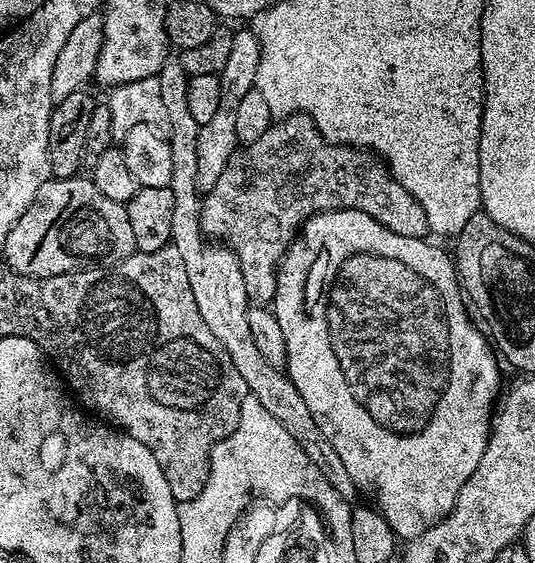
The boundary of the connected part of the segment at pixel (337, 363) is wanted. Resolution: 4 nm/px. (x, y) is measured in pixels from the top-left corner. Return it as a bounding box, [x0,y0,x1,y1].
[271,211,501,541]

